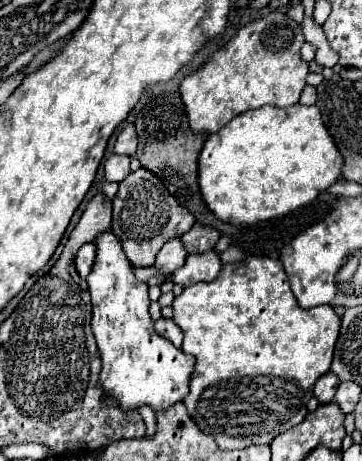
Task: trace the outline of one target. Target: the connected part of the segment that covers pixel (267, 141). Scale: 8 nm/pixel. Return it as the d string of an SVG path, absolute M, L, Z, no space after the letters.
M293 105L293 107L261 107L247 111L231 119L223 129L209 135L199 153L199 191L211 213L231 225L251 225L269 221L291 213L297 207L309 205L319 193L323 193L341 175L343 157L335 149L331 135L327 133L319 109Z

